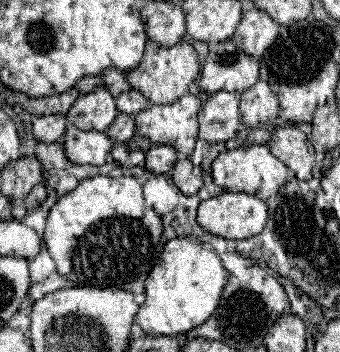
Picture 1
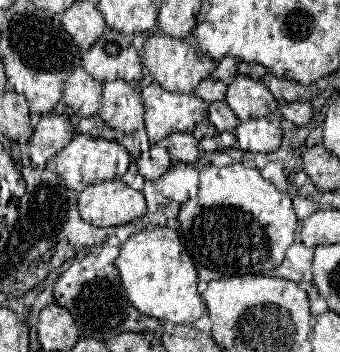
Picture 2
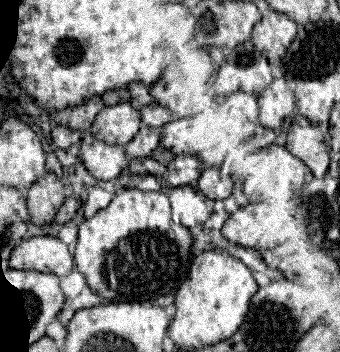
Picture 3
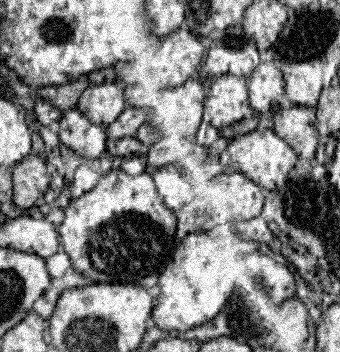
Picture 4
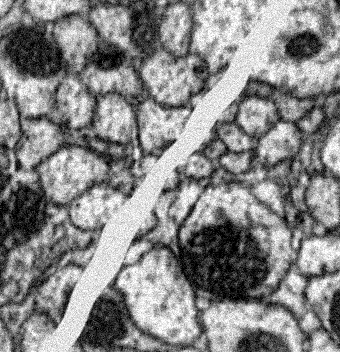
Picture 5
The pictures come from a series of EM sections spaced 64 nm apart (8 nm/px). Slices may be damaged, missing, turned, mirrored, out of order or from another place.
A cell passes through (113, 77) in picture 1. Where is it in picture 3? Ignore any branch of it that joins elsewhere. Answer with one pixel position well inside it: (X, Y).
(141, 96)

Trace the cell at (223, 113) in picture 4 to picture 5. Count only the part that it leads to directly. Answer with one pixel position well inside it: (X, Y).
(114, 123)

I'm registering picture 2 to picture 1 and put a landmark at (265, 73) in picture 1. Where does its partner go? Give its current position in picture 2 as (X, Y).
(75, 62)

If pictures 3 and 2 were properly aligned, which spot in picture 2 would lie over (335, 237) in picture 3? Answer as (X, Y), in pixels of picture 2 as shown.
(24, 227)

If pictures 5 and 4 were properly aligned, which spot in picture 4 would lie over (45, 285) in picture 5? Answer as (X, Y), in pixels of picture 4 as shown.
(285, 273)

